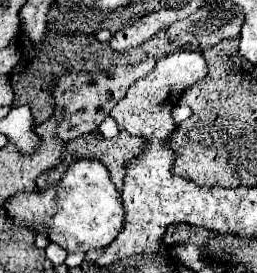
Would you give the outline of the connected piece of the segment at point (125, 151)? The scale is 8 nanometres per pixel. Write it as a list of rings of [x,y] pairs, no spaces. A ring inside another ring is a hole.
[[[95,130],[91,134],[75,138],[69,144],[77,144],[77,152],[67,152],[61,164],[71,164],[73,158],[81,158],[81,156],[97,158],[107,166],[117,190],[123,190],[125,166],[133,156],[137,156],[143,150],[145,140],[141,140],[139,136],[131,136],[129,132],[119,132],[115,138],[103,138]]]

